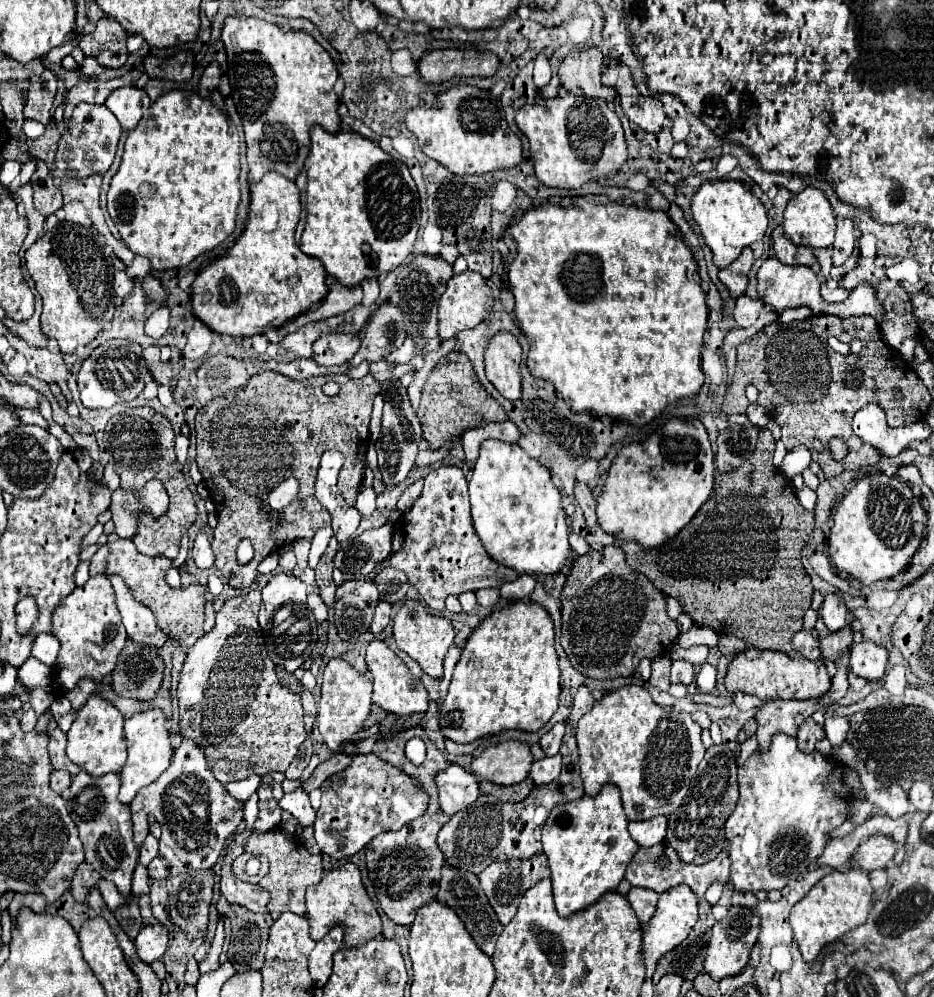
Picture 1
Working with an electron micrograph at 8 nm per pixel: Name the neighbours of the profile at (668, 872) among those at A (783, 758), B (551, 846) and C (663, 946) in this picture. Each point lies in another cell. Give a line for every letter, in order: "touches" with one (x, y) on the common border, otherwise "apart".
A: touches (729, 866)
B: touches (630, 861)
C: touches (679, 885)

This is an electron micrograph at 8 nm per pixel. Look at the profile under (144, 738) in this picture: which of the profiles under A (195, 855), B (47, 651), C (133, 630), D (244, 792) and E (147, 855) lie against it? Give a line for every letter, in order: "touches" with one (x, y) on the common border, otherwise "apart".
A: touches (155, 779)
B: apart
C: apart
D: apart
E: apart

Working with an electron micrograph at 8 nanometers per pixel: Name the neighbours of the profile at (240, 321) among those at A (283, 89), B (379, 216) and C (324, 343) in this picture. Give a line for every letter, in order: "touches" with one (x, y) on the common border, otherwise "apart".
A: touches (275, 172)
B: touches (313, 258)
C: apart

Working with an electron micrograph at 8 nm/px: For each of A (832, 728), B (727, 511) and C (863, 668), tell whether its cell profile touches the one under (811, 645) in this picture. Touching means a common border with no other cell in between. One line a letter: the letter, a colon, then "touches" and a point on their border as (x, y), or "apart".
A: apart
B: touches (793, 643)
C: apart

